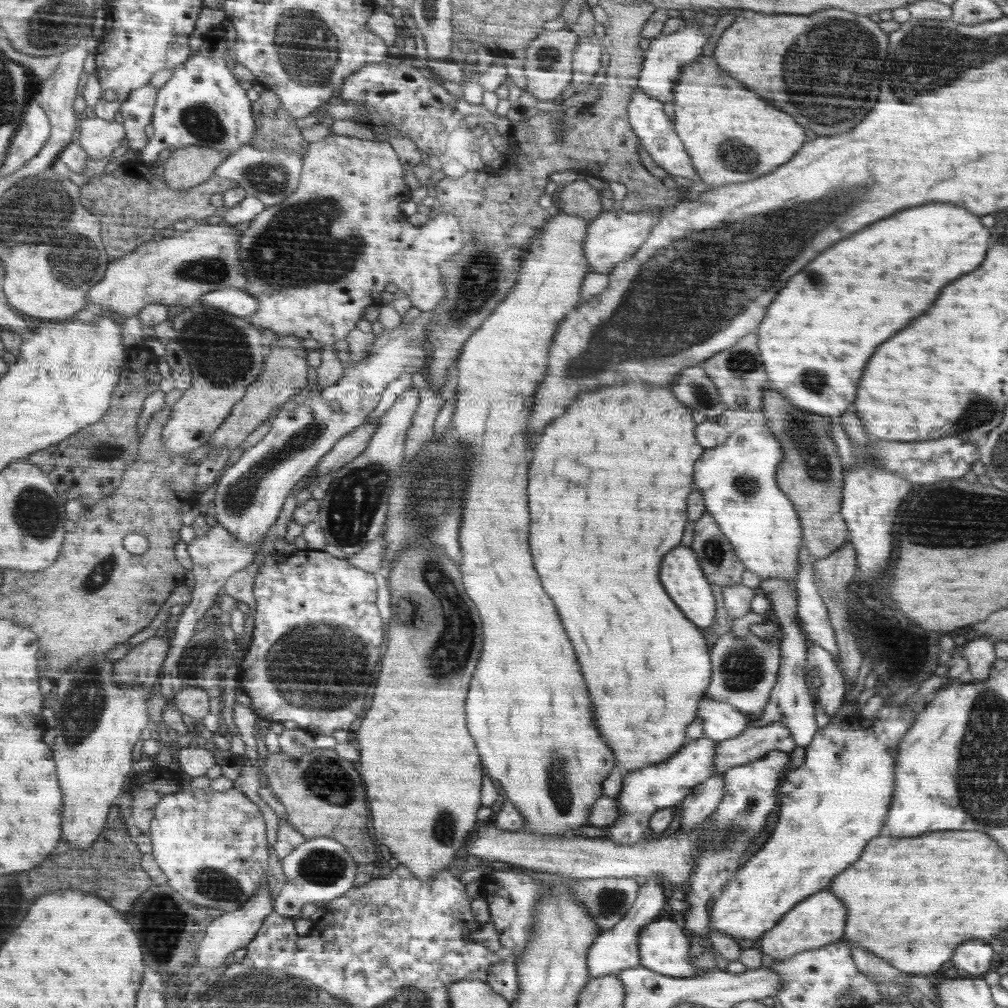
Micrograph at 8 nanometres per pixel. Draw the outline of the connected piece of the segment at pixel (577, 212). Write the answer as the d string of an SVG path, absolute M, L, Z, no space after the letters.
M581 177L560 188L560 202L564 213L594 220L602 210L601 193Z

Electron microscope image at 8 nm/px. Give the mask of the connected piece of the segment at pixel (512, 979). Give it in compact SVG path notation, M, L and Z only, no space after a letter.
M506 953L503 962L492 964L486 980L500 996L507 997L512 1004L520 992L514 954Z

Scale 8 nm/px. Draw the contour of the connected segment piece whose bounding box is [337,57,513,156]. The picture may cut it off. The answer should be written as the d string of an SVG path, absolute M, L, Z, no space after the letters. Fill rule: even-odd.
M389 57L382 64L366 64L359 72L345 80L337 95L346 105L358 105L360 109L366 109L366 112L360 112L362 116L352 118L358 124L364 124L378 134L407 136L415 142L421 153L434 156L444 154L448 135L466 116L480 116L486 122L492 122L500 135L510 135L513 128L512 121L507 116L500 117L496 111L488 111L483 103L472 105L464 97L454 97L442 84L434 84L424 78L418 72L418 66L408 66L408 59L404 57L396 58L394 62L390 62ZM362 103L366 108L362 108Z

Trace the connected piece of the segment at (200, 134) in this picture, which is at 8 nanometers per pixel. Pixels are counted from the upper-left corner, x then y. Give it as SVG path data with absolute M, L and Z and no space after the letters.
M222 31L220 39L206 44L186 64L177 67L174 78L160 91L153 120L155 134L142 151L146 163L158 161L170 146L181 149L204 145L234 154L241 146L252 144L250 100L246 98L246 90L240 88L236 72L228 66L226 40L226 32Z

